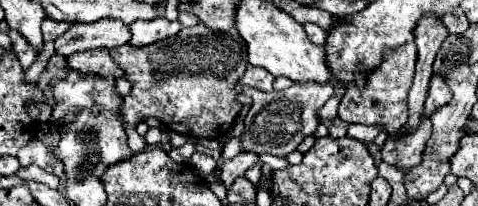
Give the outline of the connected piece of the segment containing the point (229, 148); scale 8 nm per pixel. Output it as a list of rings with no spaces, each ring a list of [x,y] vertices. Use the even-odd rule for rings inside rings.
[[[233,137],[229,140],[229,142],[224,147],[224,150],[221,154],[222,160],[229,160],[237,156],[240,152],[242,152],[242,145],[240,138]]]

